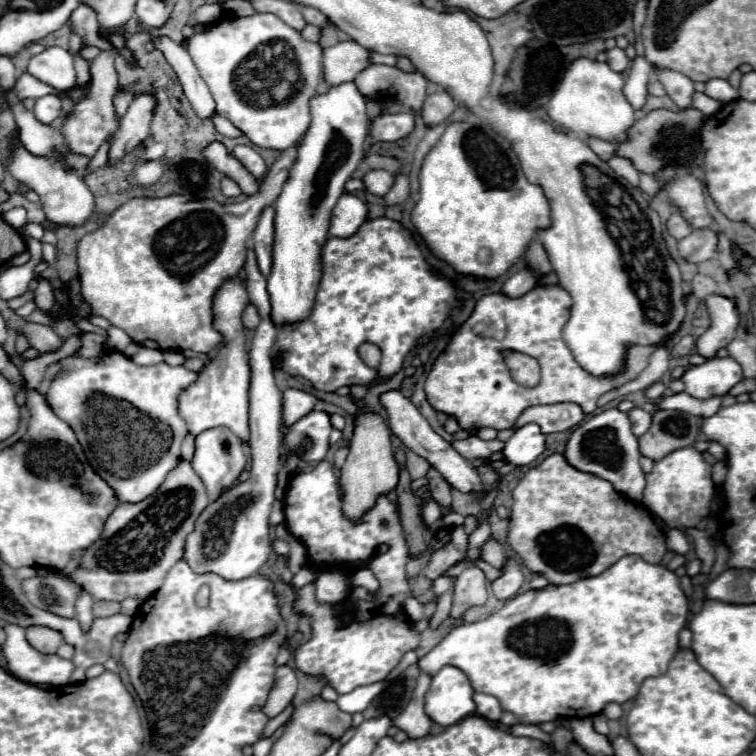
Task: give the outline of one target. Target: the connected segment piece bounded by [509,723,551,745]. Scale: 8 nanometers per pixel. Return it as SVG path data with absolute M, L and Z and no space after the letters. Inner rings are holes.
M519 723L519 725L511 727L509 733L515 735L515 737L531 737L531 739L543 741L545 745L551 745L551 737L547 733L543 733L537 725L523 725L523 723Z

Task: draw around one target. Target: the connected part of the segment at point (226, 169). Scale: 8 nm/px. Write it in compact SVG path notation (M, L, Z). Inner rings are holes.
M211 143L207 149L205 149L205 157L209 159L209 163L219 169L221 173L225 173L227 177L231 177L245 195L251 195L251 193L257 193L259 191L259 185L261 181L251 177L251 173L233 157L227 153L227 149L221 145L221 143Z

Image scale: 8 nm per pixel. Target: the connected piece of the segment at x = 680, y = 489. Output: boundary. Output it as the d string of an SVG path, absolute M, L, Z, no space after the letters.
M683 447L653 465L653 471L645 475L647 487L643 493L643 505L659 517L667 527L687 531L699 525L701 519L711 515L711 501L715 499L715 483L711 479L711 465L703 459L703 453L695 447Z

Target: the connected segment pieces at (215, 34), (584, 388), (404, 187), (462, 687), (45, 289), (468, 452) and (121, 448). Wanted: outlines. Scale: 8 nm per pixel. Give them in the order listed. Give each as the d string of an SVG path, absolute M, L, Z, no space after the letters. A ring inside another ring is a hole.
M257 13L251 17L221 17L203 33L195 33L187 47L201 77L205 79L215 103L217 113L227 117L249 141L263 149L285 151L293 147L311 125L309 103L317 93L321 79L321 47L319 43L303 41L301 35L279 21L271 13Z
M559 283L535 287L517 299L503 297L503 293L483 295L459 333L451 337L445 351L435 359L425 381L427 401L435 411L455 417L461 429L509 429L531 405L577 403L583 413L591 415L597 409L597 399L603 393L639 377L657 347L635 345L635 349L627 353L627 365L623 365L623 373L615 373L615 377L591 377L591 373L587 373L575 361L573 353L563 343L561 329L569 315L571 295ZM505 351L519 351L539 361L541 381L537 387L523 387L511 379L511 373L505 365Z
M397 173L395 175L395 185L385 195L385 203L387 205L399 205L407 199L407 195L409 195L409 177L405 173Z
M443 667L431 681L431 689L425 695L425 713L433 723L451 727L463 717L475 713L473 687L467 675L457 667Z
M39 279L37 293L35 293L35 303L37 303L37 307L39 307L43 313L47 313L47 315L53 313L53 309L55 309L55 295L53 295L53 289L51 289L49 281Z
M471 435L471 437L465 439L465 441L455 441L453 447L459 451L461 457L465 457L467 461L471 461L471 459L489 457L491 453L501 451L501 449L503 449L503 441L497 441L497 439L493 439L493 441L483 441L483 439L479 439L477 435Z
M119 351L95 359L67 357L61 361L65 375L51 381L47 401L53 413L75 431L87 461L103 477L121 503L147 499L179 463L179 447L189 433L177 413L177 395L197 379L185 367L135 365Z

